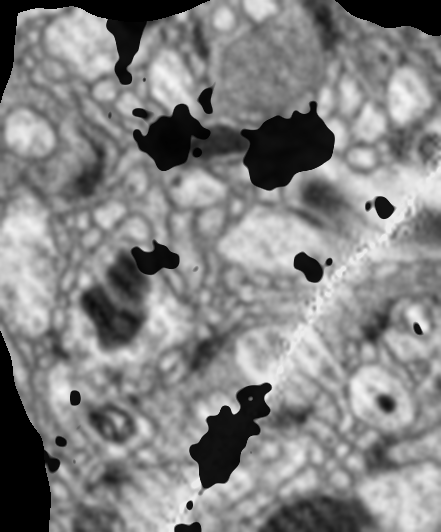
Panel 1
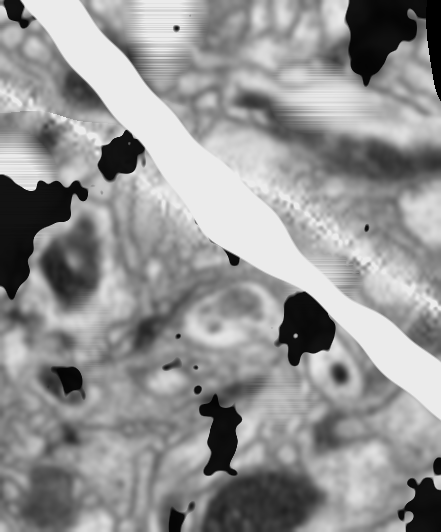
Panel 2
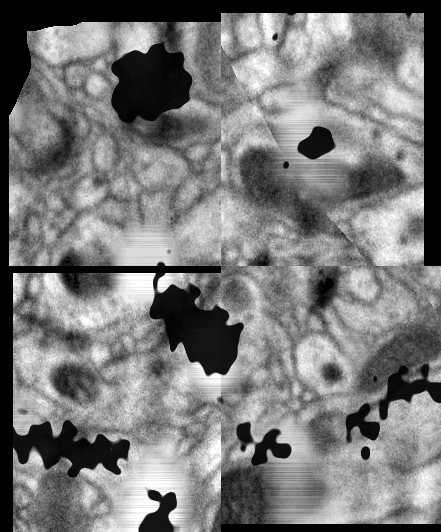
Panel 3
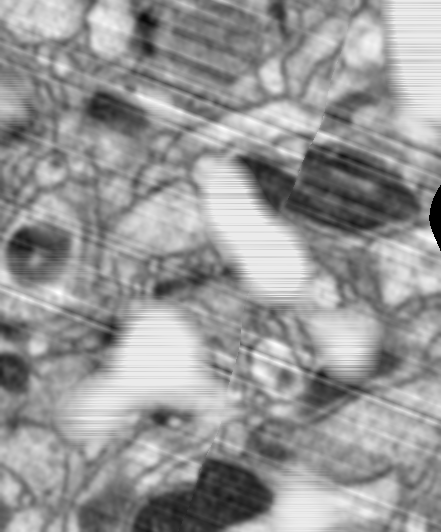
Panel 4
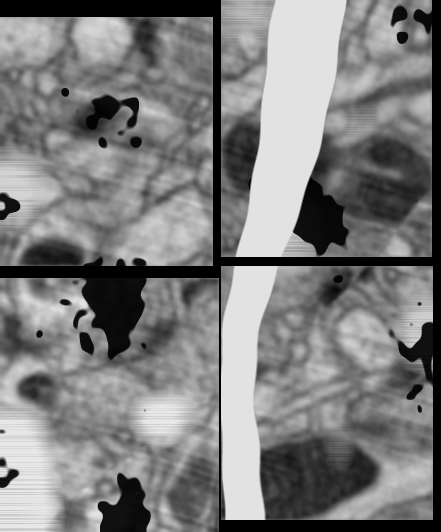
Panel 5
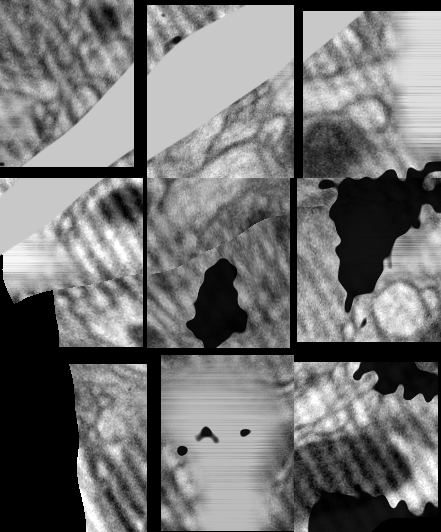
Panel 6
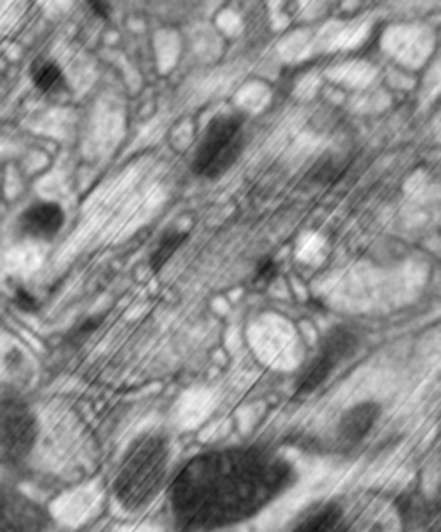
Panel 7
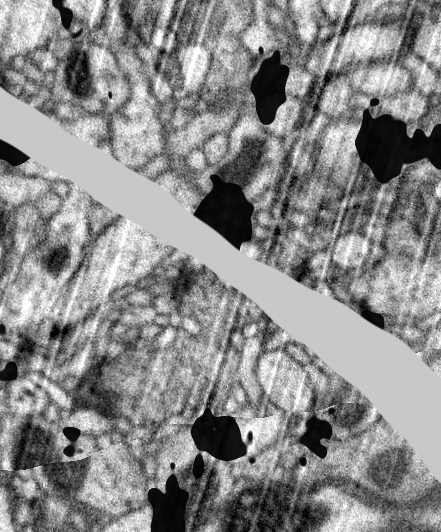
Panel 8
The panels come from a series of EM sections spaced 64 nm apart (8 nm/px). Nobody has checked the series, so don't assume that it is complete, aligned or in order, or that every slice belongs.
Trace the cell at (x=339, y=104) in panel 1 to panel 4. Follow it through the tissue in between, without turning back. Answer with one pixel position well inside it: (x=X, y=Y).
(x=321, y=43)

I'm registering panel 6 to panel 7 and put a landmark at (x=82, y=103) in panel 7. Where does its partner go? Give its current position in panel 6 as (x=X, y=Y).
(x=128, y=35)

